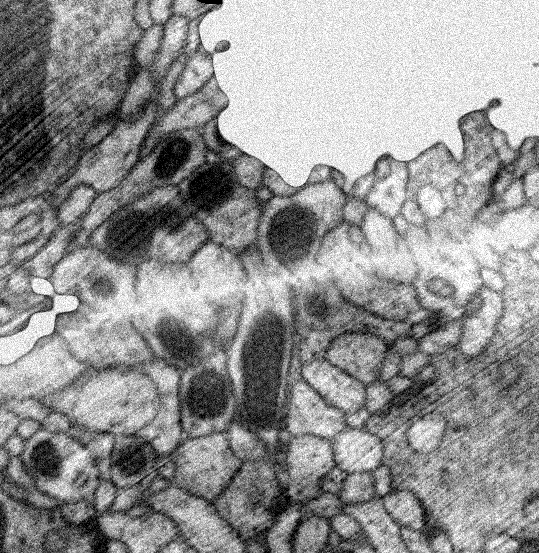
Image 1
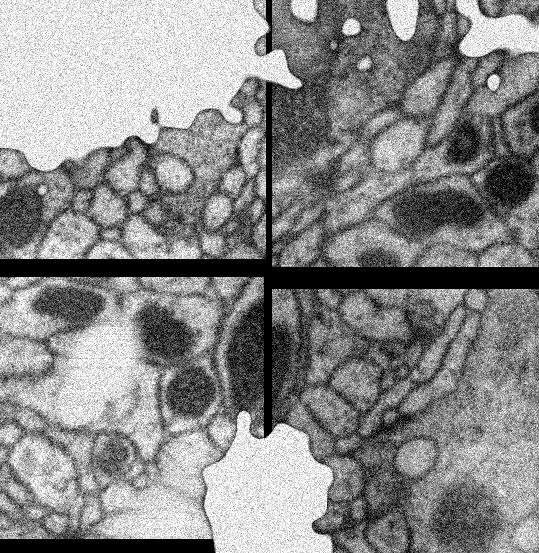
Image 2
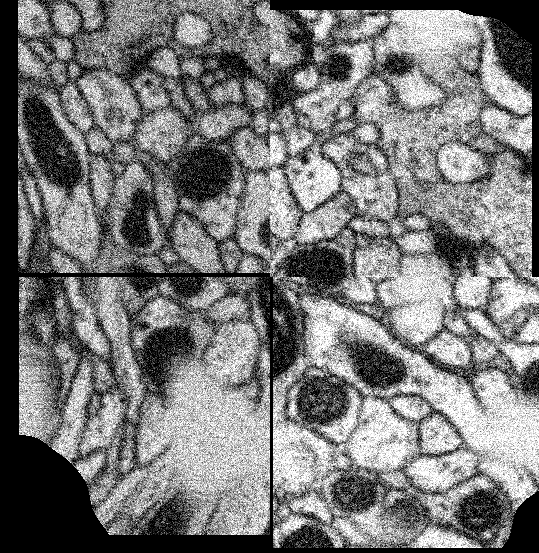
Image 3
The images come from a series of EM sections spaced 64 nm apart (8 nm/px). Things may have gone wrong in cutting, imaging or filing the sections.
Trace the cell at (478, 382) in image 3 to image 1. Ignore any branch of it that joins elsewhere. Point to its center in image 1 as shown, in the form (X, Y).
(313, 537)

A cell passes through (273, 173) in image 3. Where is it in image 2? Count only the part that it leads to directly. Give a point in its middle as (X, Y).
(72, 234)

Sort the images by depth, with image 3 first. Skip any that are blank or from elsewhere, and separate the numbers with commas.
3, 1, 2

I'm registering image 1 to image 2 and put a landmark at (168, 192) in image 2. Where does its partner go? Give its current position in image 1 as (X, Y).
(426, 221)

